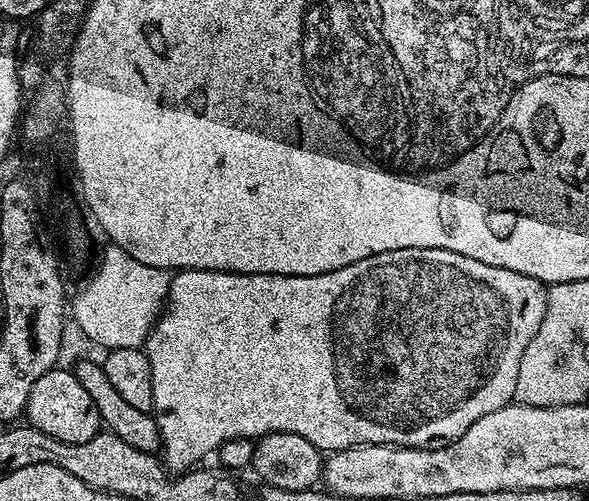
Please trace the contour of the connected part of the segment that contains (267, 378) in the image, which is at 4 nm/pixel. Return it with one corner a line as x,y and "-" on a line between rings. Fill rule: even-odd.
400,248
387,250
383,254
375,254
355,262
351,266
343,266
339,270
331,270
318,276
280,276
279,274
255,274
247,276
240,272
200,272
194,268
181,270
169,281
169,295
163,305
163,311
156,324
153,325
149,339
143,345
143,351
151,362
151,390
155,390
152,415
157,417
157,425
161,427
161,442
165,460
177,470
189,470
200,465
208,452
216,453
224,440
235,438
260,438
269,432
290,432
307,438
320,448
322,453
340,452
342,448
355,448
358,444
392,444
394,448
428,448
438,442
452,442
459,439
467,429
475,426
483,414
491,414
503,406
514,403
517,391
515,382
519,378
519,362
523,358
523,350
535,338
535,330
539,330
539,322
543,322
543,314
547,314
547,298
549,289
544,282
531,278
527,274
515,274
515,270
507,270
503,266
487,266
487,262
475,262
475,258
467,258
463,254
455,254
442,248

